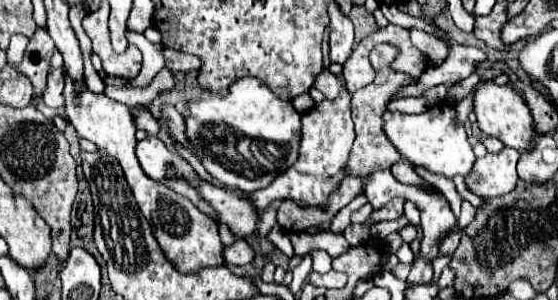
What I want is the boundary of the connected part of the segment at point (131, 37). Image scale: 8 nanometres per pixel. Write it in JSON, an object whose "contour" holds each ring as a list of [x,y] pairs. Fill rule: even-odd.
{"contour":[[[126,30],[126,38],[130,44],[134,44],[142,56],[144,56],[144,66],[140,70],[140,74],[130,81],[128,86],[142,87],[150,83],[156,72],[160,72],[164,68],[164,58],[162,58],[162,46],[154,46],[150,44],[142,34]]]}

